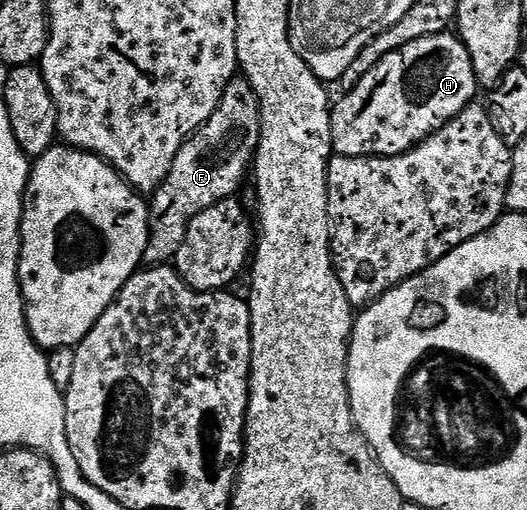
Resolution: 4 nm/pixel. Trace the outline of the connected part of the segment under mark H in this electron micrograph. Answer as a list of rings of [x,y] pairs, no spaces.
[[[454,32],[438,33],[437,35],[425,35],[425,39],[413,39],[413,43],[405,43],[397,51],[385,55],[372,67],[353,88],[342,94],[340,101],[334,102],[331,111],[331,148],[341,157],[399,157],[402,153],[408,153],[410,149],[421,144],[426,137],[431,137],[441,127],[445,127],[454,117],[459,117],[461,111],[476,100],[475,93],[480,92],[479,84],[473,71],[473,59],[469,57],[469,51],[465,43]]]

